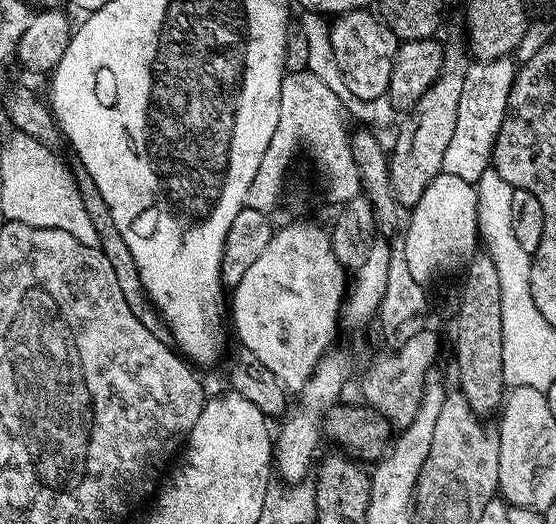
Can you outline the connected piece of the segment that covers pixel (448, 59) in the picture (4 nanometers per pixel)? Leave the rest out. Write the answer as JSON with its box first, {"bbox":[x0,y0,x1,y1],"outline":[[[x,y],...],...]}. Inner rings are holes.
{"bbox":[388,39,472,210],"outline":[[[461,39],[459,40],[454,40],[451,44],[445,45],[442,72],[428,86],[428,90],[425,90],[423,96],[413,108],[405,113],[406,121],[403,122],[402,129],[399,130],[398,137],[394,140],[394,149],[390,148],[388,152],[390,185],[394,191],[394,198],[406,210],[413,208],[416,202],[420,202],[420,194],[424,194],[424,190],[428,190],[428,182],[432,182],[432,178],[436,178],[442,171],[444,150],[447,149],[448,142],[451,141],[452,134],[455,133],[460,94],[463,93],[464,76],[472,63],[471,57],[468,55],[467,45]]]}

